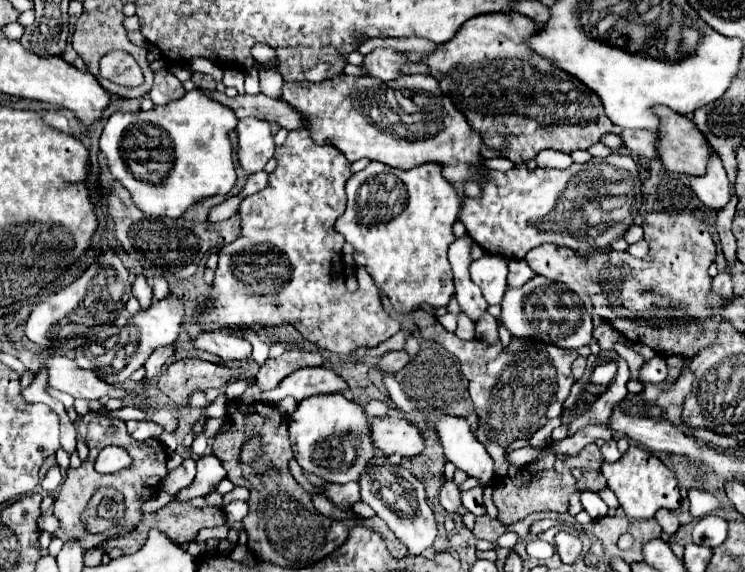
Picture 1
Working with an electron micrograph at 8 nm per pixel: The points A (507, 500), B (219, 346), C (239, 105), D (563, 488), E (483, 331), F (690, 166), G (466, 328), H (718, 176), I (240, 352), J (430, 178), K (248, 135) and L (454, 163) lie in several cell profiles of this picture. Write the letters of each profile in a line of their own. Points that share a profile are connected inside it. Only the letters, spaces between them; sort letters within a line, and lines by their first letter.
A D
B I
C
E
F
G
H
J
K
L

